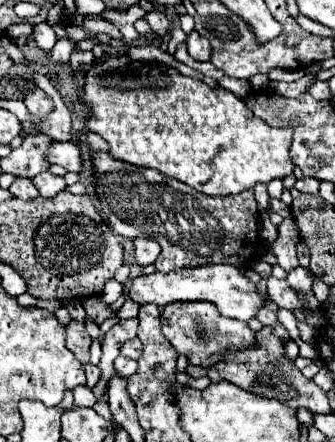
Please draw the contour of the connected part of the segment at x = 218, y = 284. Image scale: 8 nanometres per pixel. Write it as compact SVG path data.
M207 264L195 268L179 268L173 272L153 272L147 276L137 276L131 282L129 298L137 304L155 302L157 306L167 306L171 302L191 302L191 300L207 300L213 302L219 314L235 320L247 322L255 316L257 308L263 306L261 296L257 294L257 286L251 284L235 266L231 264Z

